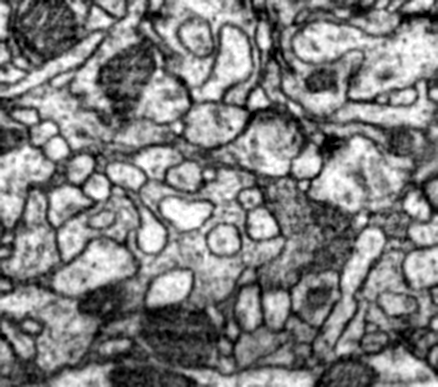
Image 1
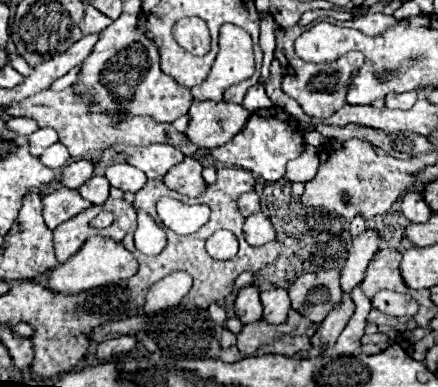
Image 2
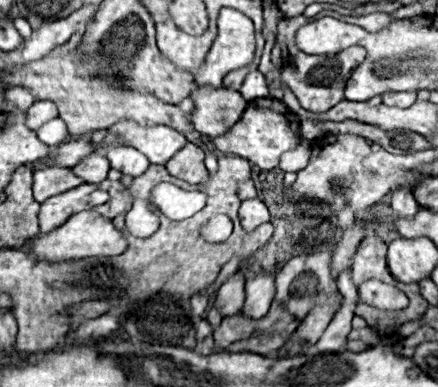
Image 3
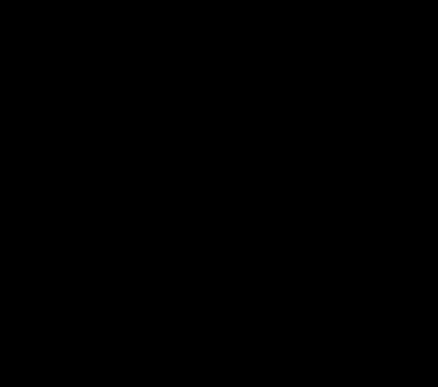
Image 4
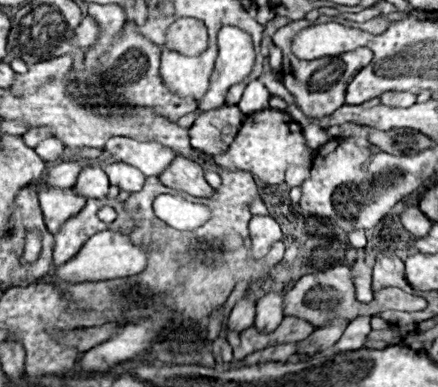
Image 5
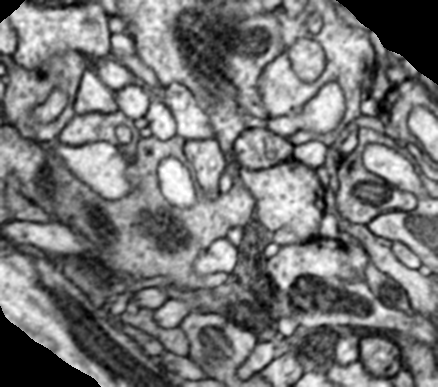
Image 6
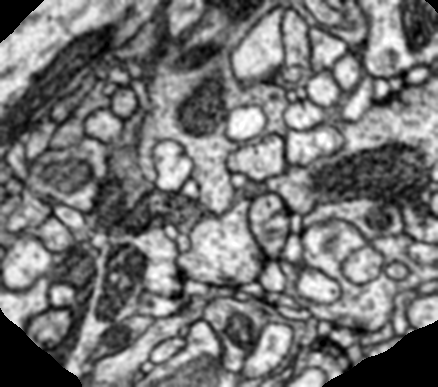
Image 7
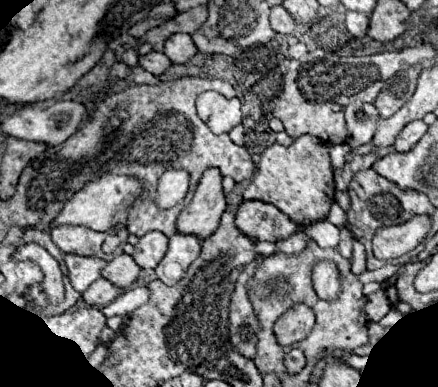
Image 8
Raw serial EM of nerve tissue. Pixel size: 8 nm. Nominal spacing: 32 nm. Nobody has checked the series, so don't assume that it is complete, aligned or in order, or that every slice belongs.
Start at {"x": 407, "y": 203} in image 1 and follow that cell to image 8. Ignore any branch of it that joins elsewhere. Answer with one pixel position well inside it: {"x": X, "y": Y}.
{"x": 357, "y": 23}

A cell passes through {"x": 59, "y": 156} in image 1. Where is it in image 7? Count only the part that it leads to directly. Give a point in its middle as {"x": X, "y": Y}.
{"x": 381, "y": 88}

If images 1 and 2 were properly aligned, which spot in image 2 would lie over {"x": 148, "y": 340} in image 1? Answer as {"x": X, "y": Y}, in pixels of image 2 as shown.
{"x": 149, "y": 337}

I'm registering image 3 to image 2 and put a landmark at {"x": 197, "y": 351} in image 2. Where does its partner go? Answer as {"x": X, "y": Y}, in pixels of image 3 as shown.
{"x": 174, "y": 338}

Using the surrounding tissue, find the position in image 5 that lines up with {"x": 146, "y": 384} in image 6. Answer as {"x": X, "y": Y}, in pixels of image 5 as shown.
{"x": 306, "y": 382}

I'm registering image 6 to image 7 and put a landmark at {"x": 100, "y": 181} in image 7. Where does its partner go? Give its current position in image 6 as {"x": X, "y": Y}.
{"x": 224, "y": 320}

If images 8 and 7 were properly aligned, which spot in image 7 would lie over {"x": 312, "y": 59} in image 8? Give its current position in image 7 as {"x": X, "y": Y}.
{"x": 104, "y": 254}

